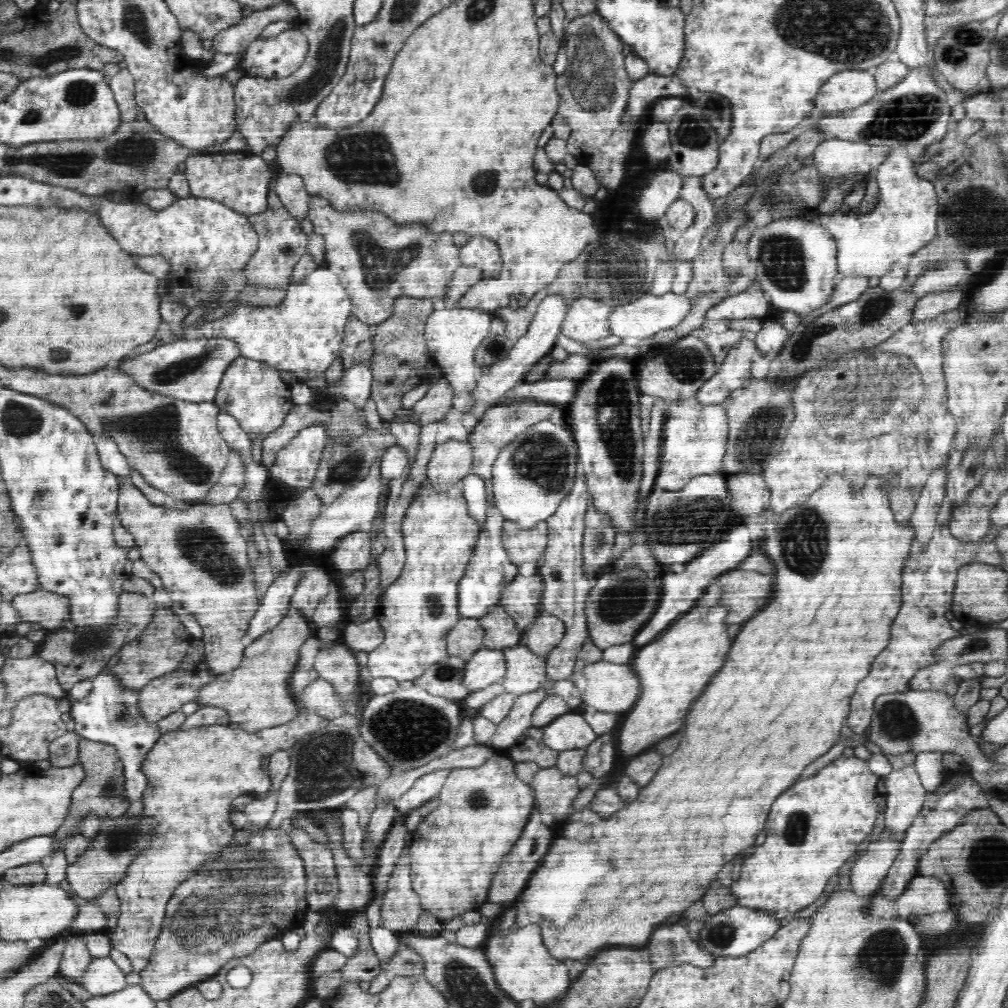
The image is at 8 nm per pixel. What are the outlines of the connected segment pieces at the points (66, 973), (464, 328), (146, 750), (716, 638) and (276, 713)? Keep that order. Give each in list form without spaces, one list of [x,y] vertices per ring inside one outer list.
[[[64,934],[64,954],[59,964],[59,975],[69,982],[81,982],[81,977],[93,959],[83,934]]]
[[[437,304],[425,324],[429,356],[439,368],[443,378],[446,378],[453,388],[453,407],[463,414],[468,414],[475,406],[470,392],[476,388],[477,374],[480,370],[475,361],[476,350],[491,332],[492,319],[492,314],[486,311],[463,306],[447,310]]]
[[[107,666],[93,680],[92,690],[82,700],[73,702],[71,718],[75,722],[75,732],[83,739],[94,743],[110,744],[117,749],[118,757],[123,762],[124,776],[126,776],[127,800],[130,804],[142,798],[147,787],[144,760],[148,759],[153,749],[163,736],[162,730],[147,721],[139,708],[139,693],[121,682],[115,668],[107,670]]]
[[[692,608],[680,616],[658,640],[646,644],[631,664],[638,676],[641,692],[633,704],[628,718],[620,728],[618,748],[628,754],[640,754],[652,744],[670,736],[684,726],[684,716],[688,716],[690,706],[708,686],[708,680],[724,666],[732,640],[724,626],[724,610],[728,608]]]
[[[290,606],[284,619],[275,628],[262,634],[245,649],[240,667],[204,686],[195,702],[223,708],[228,712],[230,724],[239,726],[246,733],[256,733],[294,720],[301,708],[297,706],[296,696],[290,691],[289,682],[298,669],[300,647],[311,640],[313,632],[310,621],[298,609]]]

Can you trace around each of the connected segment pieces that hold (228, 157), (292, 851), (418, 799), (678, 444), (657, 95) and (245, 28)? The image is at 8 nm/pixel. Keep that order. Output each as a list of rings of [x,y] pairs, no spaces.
[[[220,152],[196,156],[184,164],[184,176],[192,197],[212,199],[244,215],[259,215],[266,210],[267,194],[274,171],[260,156],[247,152]]]
[[[282,827],[252,834],[243,843],[230,842],[201,863],[173,892],[154,952],[146,968],[139,972],[139,986],[154,1001],[168,1000],[187,987],[215,977],[229,960],[251,955],[262,944],[282,938],[289,930],[300,929],[310,910],[305,893],[306,880],[303,860]]]
[[[442,769],[420,776],[420,778],[400,796],[400,800],[397,800],[397,810],[406,816],[412,810],[417,809],[418,806],[422,806],[425,802],[432,800],[432,798],[439,794],[450,772],[452,772],[452,769]]]
[[[696,396],[686,400],[670,402],[666,409],[666,424],[661,452],[660,472],[655,480],[655,488],[678,491],[692,480],[692,476],[718,473],[722,468],[722,457],[728,444],[727,411],[722,403],[704,405]]]
[[[650,74],[640,80],[633,81],[629,90],[628,106],[623,117],[623,127],[635,129],[638,116],[652,106],[652,102],[659,101],[664,97],[684,96],[687,94],[686,87],[676,74],[670,76]]]
[[[282,1],[268,8],[253,11],[238,24],[220,31],[213,38],[213,50],[224,54],[244,52],[246,47],[256,40],[264,28],[278,20],[292,22],[296,20],[298,11],[290,1]]]

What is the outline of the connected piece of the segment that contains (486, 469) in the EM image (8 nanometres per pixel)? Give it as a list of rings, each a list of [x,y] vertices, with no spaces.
[[[512,402],[512,404],[496,404],[484,413],[479,423],[470,433],[469,441],[473,446],[473,461],[471,472],[479,476],[486,483],[486,494],[488,496],[487,504],[495,504],[493,488],[492,488],[492,466],[496,460],[496,456],[500,454],[500,448],[504,448],[504,444],[514,440],[518,434],[526,432],[532,424],[546,420],[550,416],[550,412],[554,412],[554,406],[550,404],[542,404],[542,402]]]

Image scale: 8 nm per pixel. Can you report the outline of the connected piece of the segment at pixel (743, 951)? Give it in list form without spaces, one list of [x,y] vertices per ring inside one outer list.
[[[732,906],[718,914],[709,916],[703,929],[699,932],[698,943],[701,948],[712,953],[712,956],[739,957],[747,955],[763,942],[770,940],[780,928],[779,920],[771,918],[764,911],[747,906]]]

